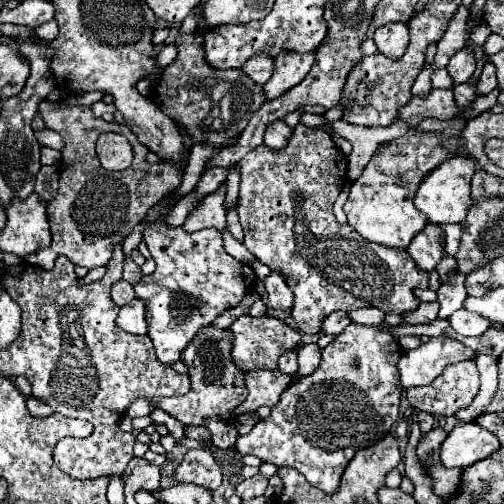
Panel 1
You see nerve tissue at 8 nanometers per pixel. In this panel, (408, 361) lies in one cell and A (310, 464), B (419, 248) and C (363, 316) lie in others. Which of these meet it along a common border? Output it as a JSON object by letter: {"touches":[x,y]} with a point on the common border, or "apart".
{"A":{"touches":[398,370]},"B":"apart","C":"apart"}

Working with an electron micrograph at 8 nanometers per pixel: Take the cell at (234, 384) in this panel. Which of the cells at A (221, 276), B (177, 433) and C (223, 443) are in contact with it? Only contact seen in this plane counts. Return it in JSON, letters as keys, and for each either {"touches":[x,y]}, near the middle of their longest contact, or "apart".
{"A":{"touches":[193,338]},"B":{"touches":[169,415]},"C":{"touches":[216,420]}}

